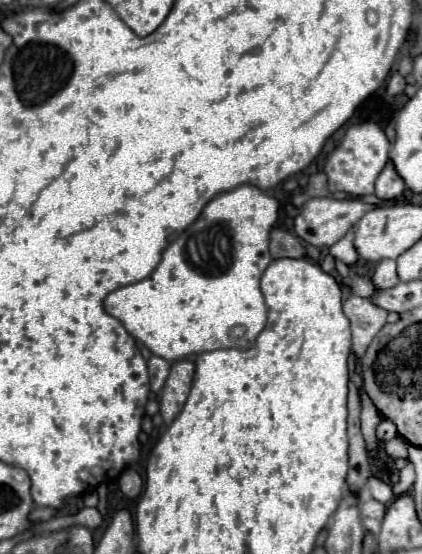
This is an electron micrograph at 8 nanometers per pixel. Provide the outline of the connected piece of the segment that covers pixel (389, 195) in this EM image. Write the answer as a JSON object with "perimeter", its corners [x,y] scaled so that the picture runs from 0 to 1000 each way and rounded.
{"perimeter":[[[919,291],[919,298],[905,305],[905,312],[891,323],[891,356],[910,359],[910,363],[934,363],[943,356],[953,356],[962,334],[953,327],[953,319],[943,319],[934,294]]]}

